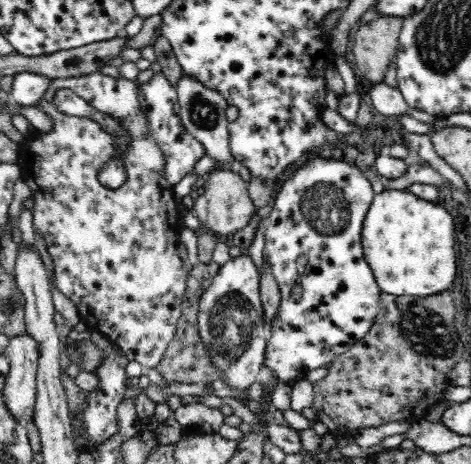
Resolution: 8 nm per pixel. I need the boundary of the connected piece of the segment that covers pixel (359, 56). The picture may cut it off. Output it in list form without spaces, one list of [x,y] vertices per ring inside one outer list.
[[[385,16],[354,29],[350,55],[359,78],[382,83],[388,67],[395,62],[399,34],[407,17]]]

